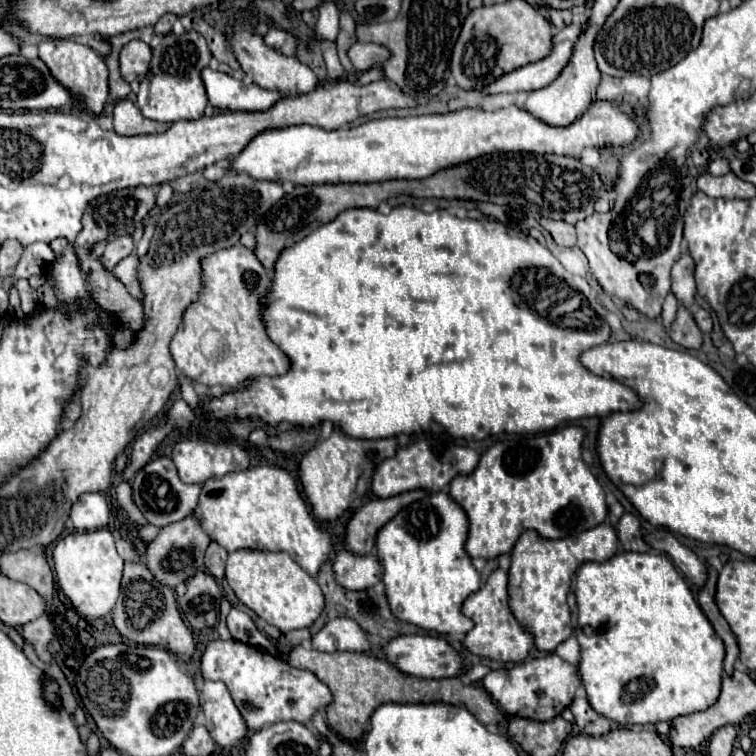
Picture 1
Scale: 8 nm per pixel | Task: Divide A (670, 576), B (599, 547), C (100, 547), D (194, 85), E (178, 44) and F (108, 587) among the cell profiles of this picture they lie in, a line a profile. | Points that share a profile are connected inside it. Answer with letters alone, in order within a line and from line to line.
A
B
C F
D E

